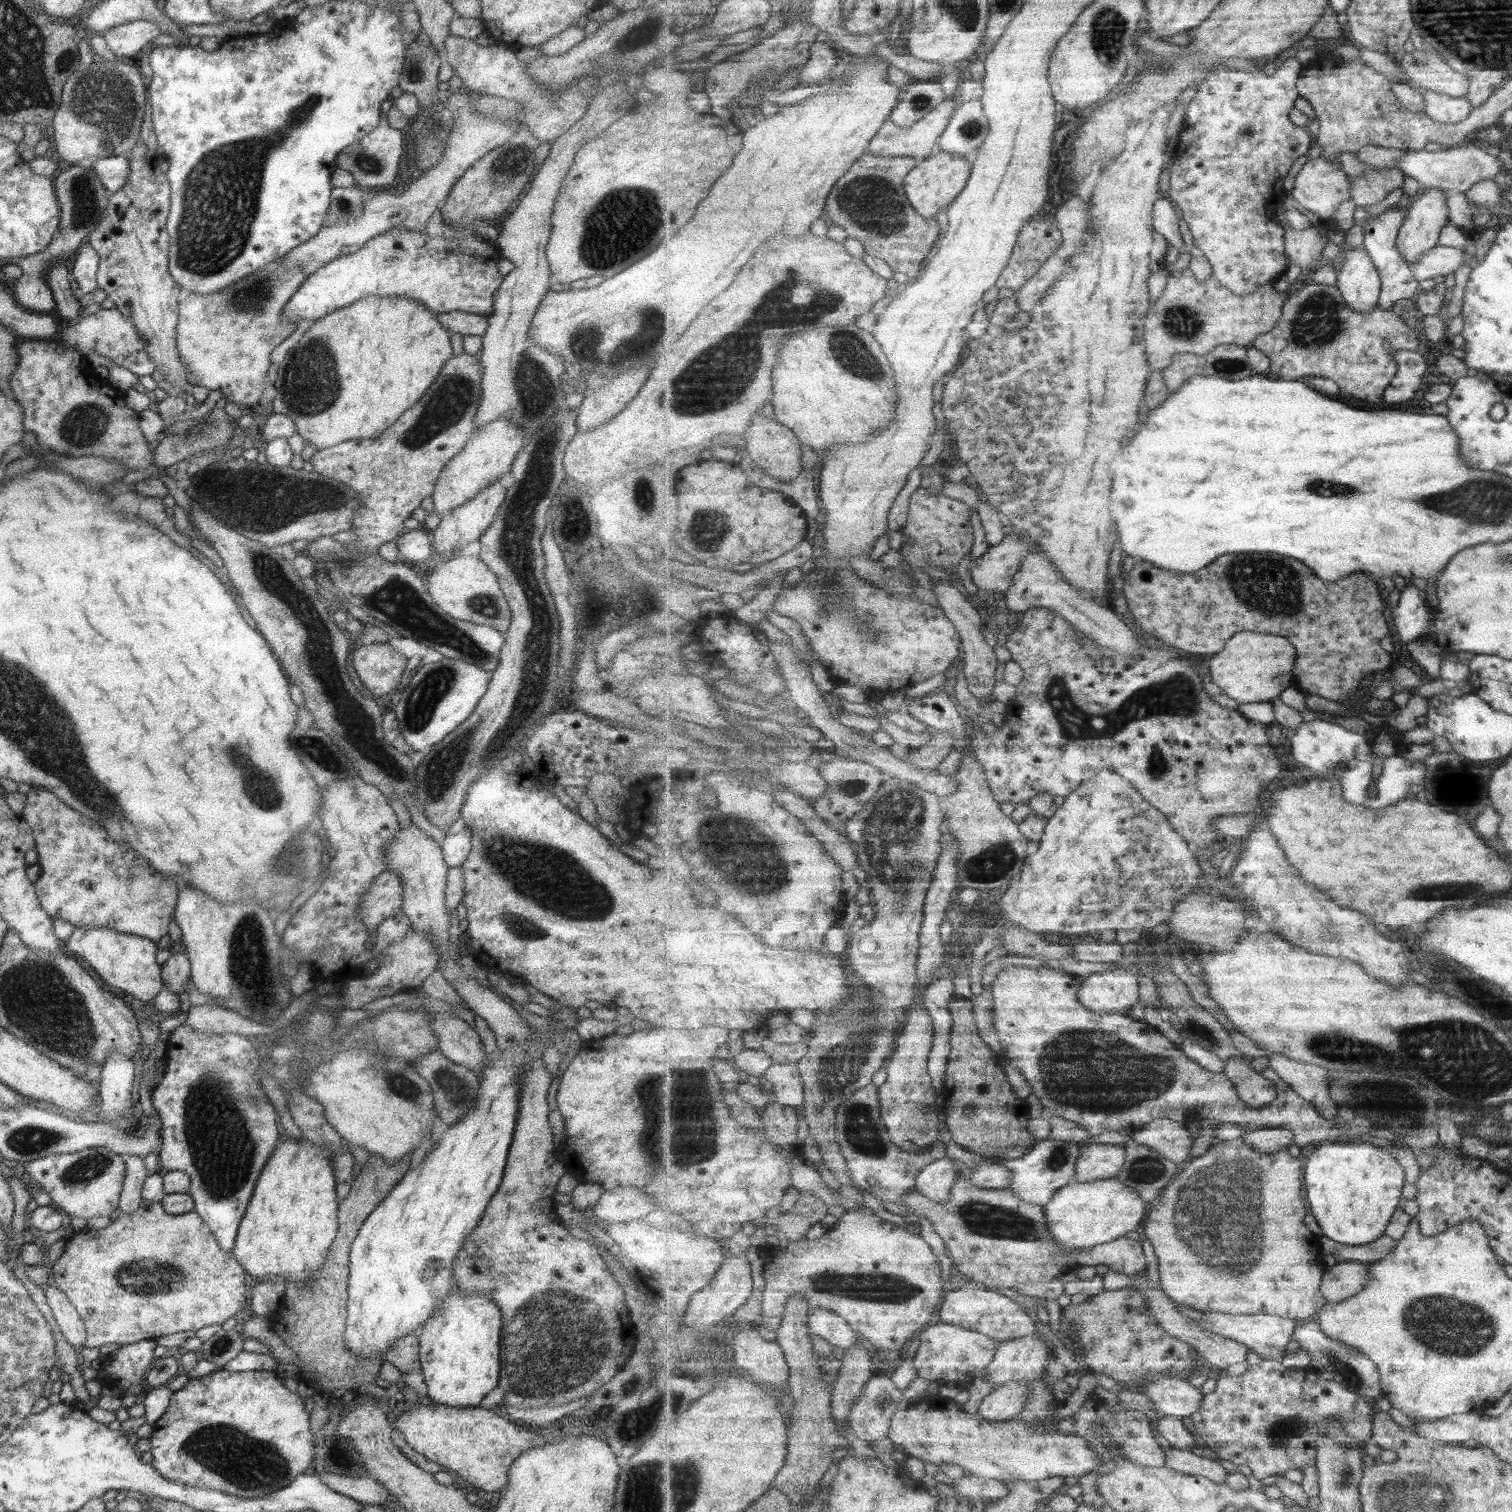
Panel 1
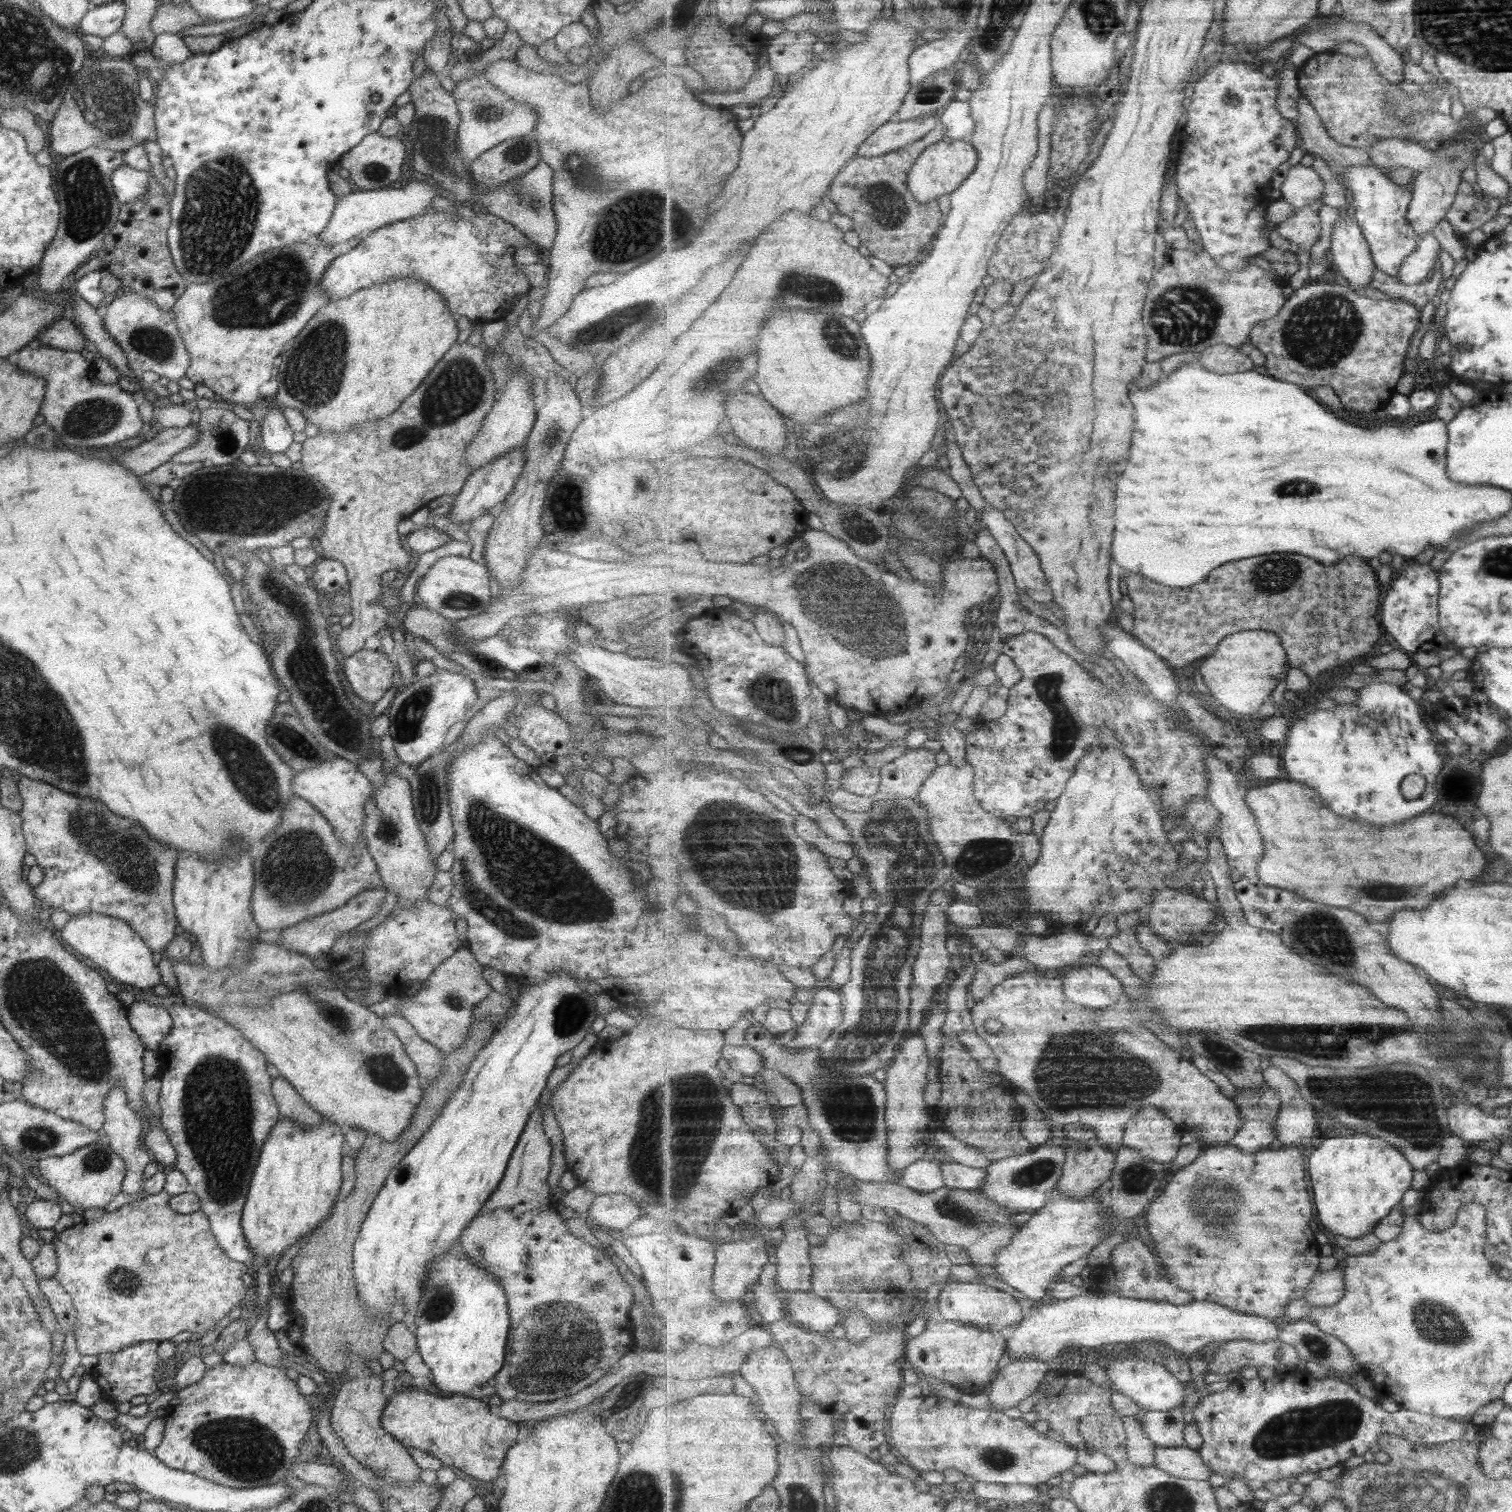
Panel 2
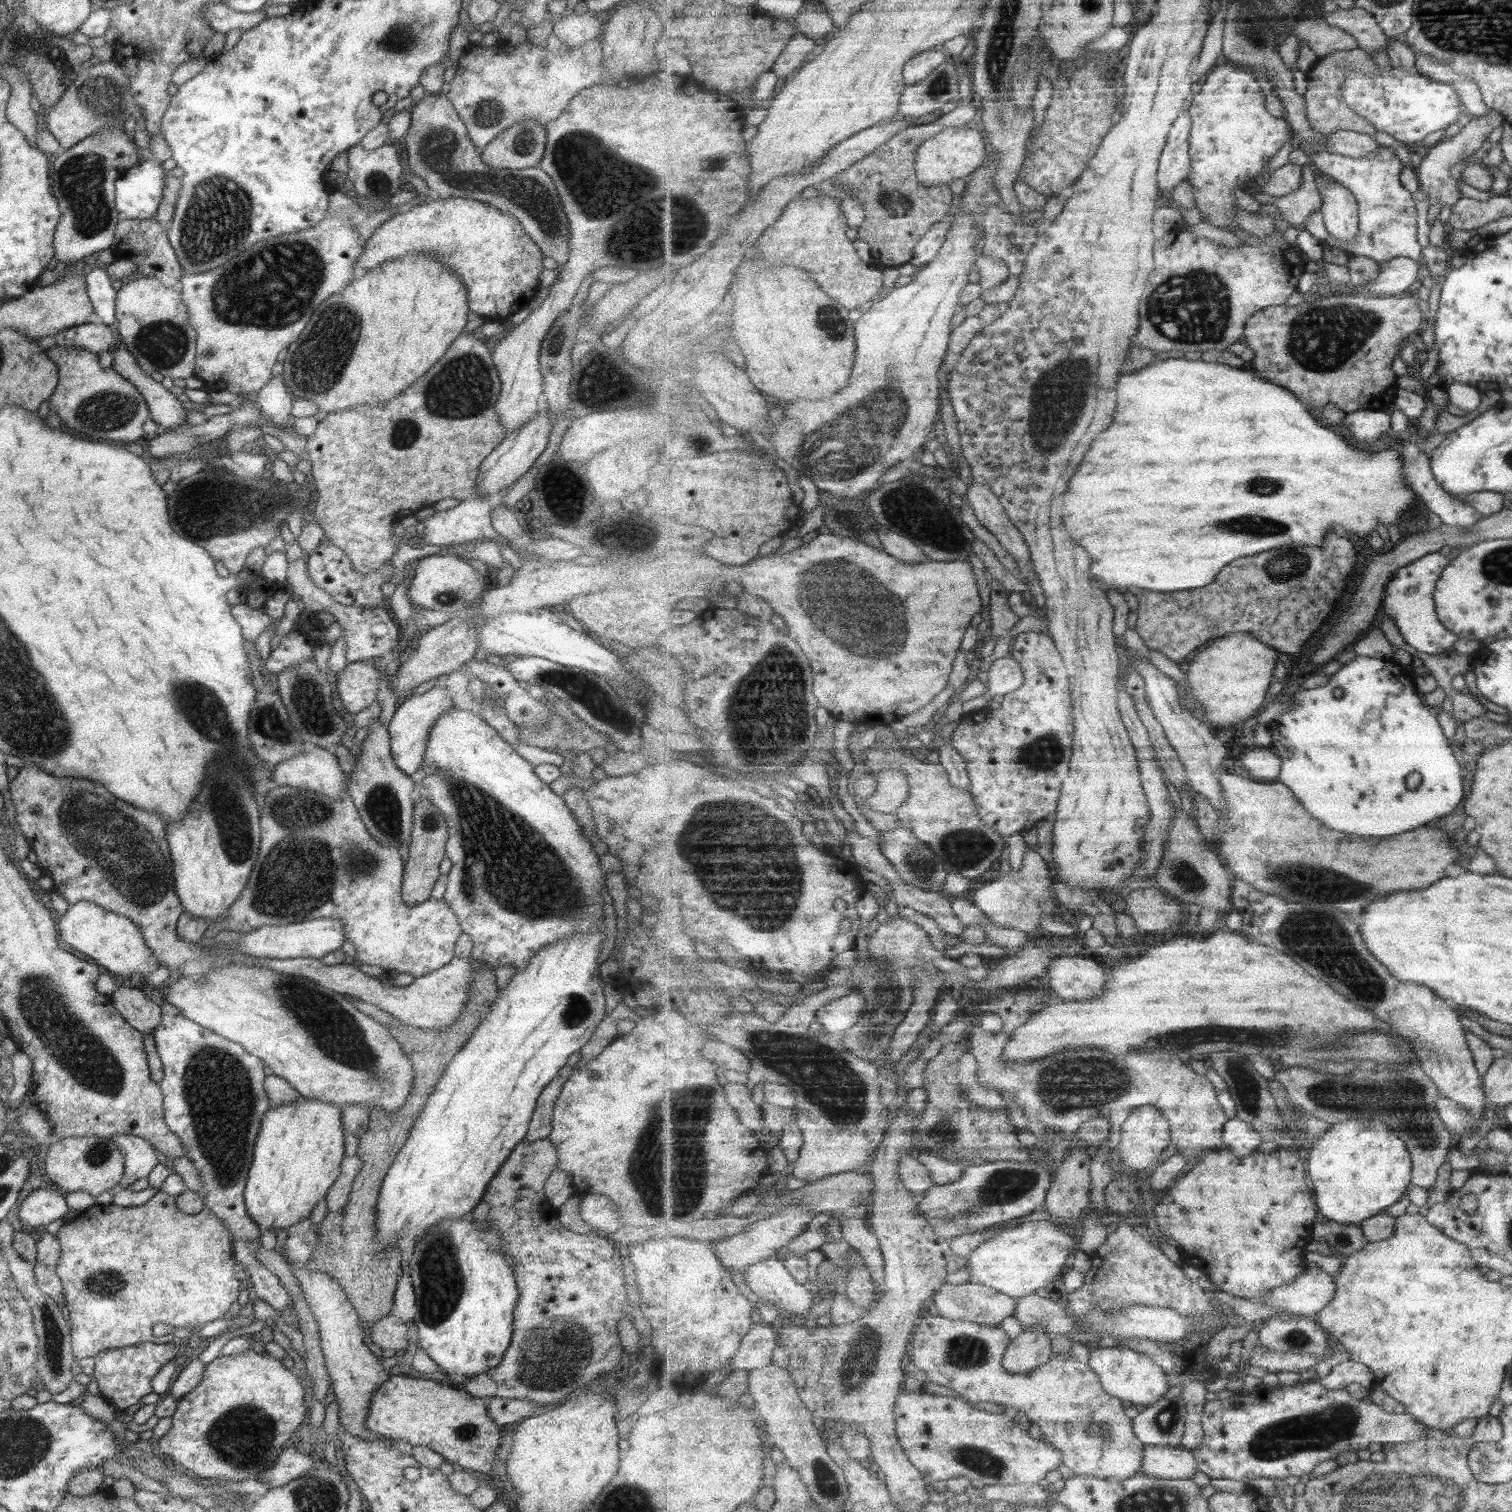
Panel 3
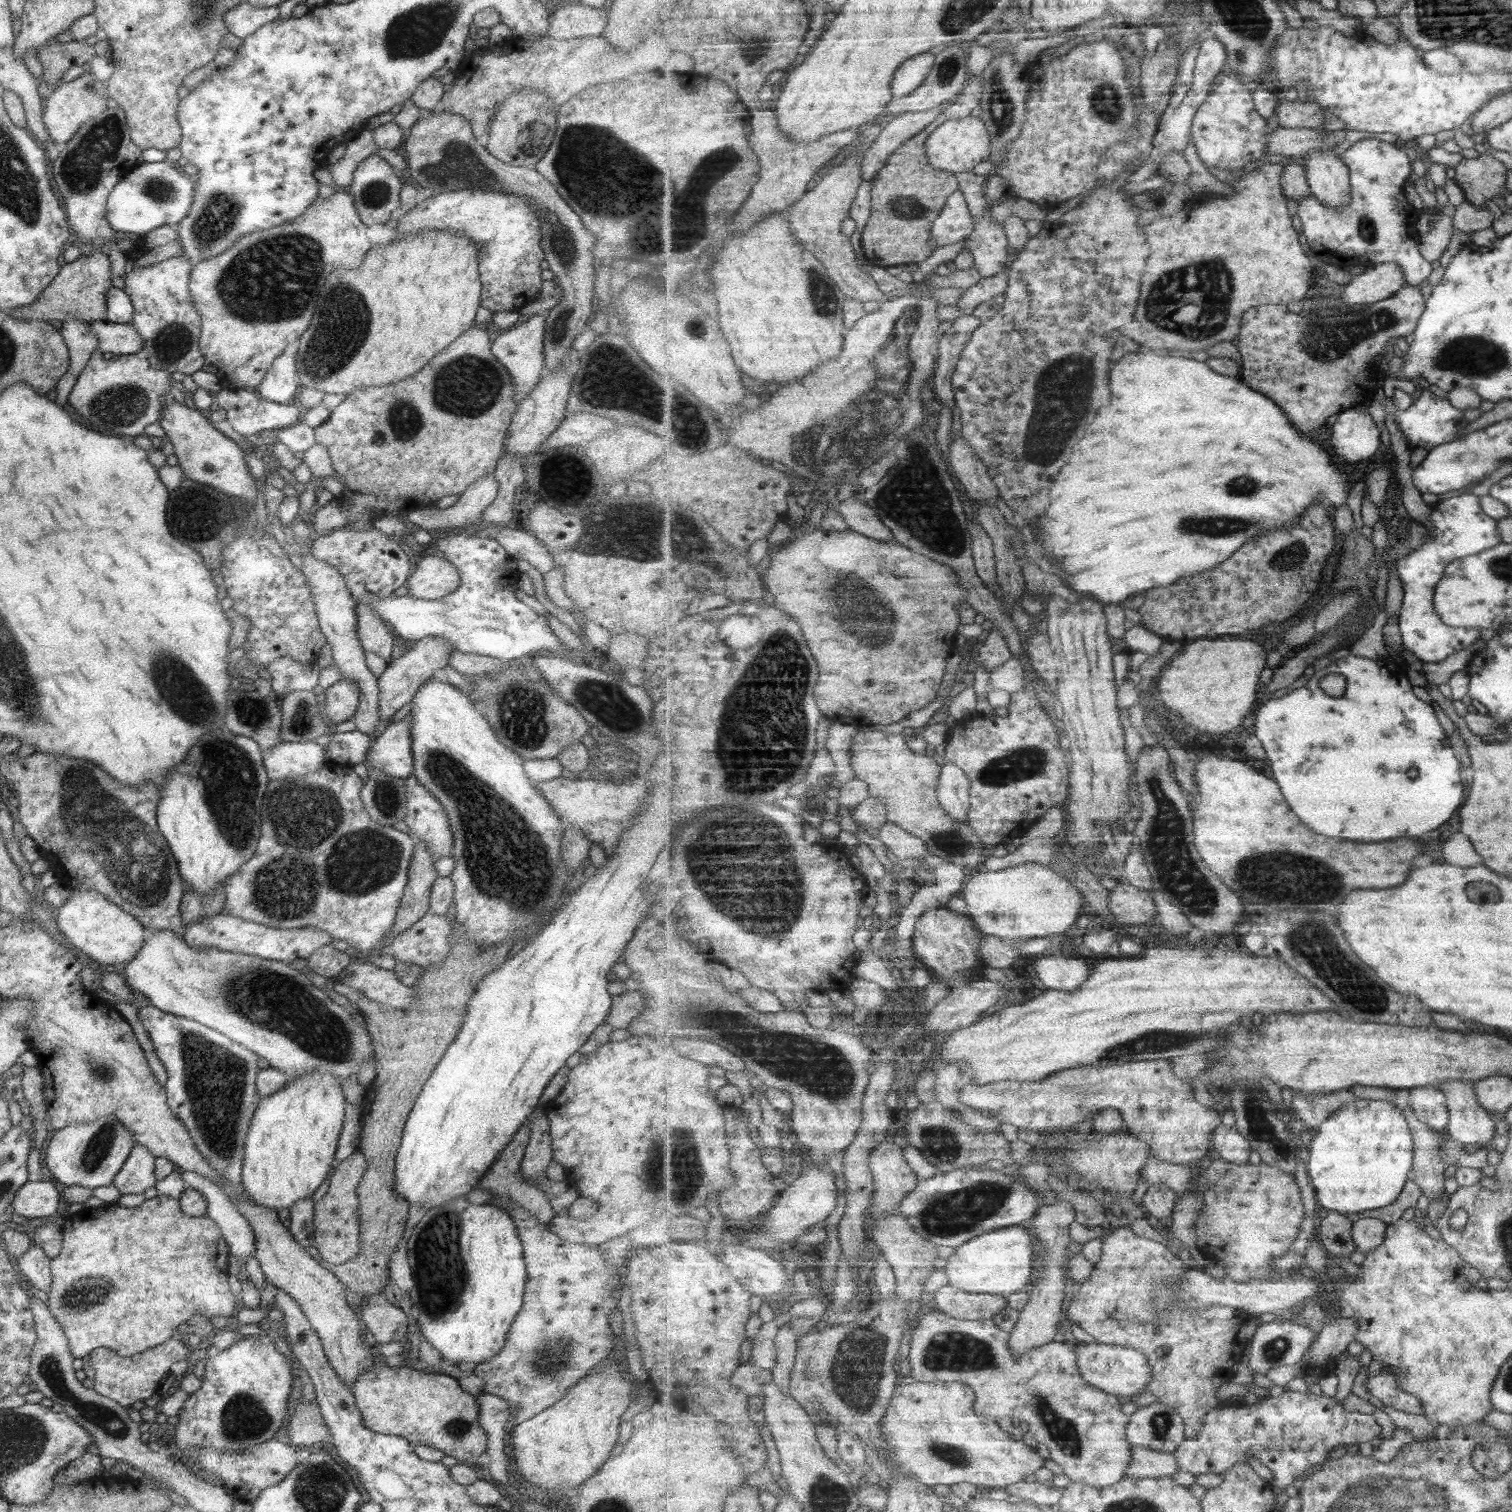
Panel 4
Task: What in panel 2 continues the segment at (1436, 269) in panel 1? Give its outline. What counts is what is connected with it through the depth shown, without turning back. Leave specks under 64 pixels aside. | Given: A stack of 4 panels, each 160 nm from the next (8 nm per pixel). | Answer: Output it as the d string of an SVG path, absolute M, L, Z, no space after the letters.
M1433 231L1427 232L1419 239L1417 250L1404 260L1397 278L1404 285L1423 282L1439 266L1441 249L1441 243L1435 238Z

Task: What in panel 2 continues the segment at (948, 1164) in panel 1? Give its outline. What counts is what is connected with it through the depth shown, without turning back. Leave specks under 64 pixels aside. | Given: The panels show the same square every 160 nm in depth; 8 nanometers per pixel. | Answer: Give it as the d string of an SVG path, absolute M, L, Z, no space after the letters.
M935 1153L908 1166L904 1170L902 1184L926 1193L945 1187L944 1172Z

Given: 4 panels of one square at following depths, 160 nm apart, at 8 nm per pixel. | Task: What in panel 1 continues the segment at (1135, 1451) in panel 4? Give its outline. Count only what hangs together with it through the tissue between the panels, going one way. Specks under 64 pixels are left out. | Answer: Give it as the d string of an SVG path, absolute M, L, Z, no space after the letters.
M1172 1447L1165 1452L1165 1462L1169 1468L1183 1474L1202 1476L1218 1483L1227 1480L1228 1472L1220 1462L1211 1461L1211 1458L1205 1456L1197 1456L1189 1449L1180 1450Z

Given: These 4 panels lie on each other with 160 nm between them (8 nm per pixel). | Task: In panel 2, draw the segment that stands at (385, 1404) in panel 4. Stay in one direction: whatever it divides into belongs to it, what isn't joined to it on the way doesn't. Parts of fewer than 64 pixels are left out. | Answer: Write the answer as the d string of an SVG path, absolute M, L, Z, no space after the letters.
M403 1390L386 1401L380 1423L403 1447L429 1453L443 1466L454 1466L483 1482L493 1482L499 1476L507 1450L517 1442L516 1423L491 1415L484 1399L467 1396L437 1397Z

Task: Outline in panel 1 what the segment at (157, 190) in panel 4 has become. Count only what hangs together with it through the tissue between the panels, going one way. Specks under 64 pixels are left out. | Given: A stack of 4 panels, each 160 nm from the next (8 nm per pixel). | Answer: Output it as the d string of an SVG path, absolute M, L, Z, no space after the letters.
M118 155L109 158L97 158L90 169L103 185L107 194L116 193L125 184L128 173L128 160L126 155Z

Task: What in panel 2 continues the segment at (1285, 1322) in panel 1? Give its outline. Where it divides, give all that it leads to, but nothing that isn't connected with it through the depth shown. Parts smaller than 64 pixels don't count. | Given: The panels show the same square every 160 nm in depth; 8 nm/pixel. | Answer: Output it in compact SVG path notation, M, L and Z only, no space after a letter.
M1097 1294L1076 1296L1067 1300L1058 1299L1056 1303L1048 1301L1034 1302L1032 1308L1026 1312L1023 1321L1007 1342L1011 1360L1039 1359L1052 1363L1057 1360L1061 1352L1075 1346L1095 1348L1104 1351L1105 1346L1125 1343L1134 1349L1140 1344L1161 1342L1170 1349L1183 1356L1191 1358L1200 1351L1203 1346L1211 1342L1225 1343L1237 1340L1249 1340L1259 1343L1277 1341L1281 1333L1282 1322L1269 1317L1261 1317L1233 1311L1216 1302L1208 1300L1193 1301L1187 1305L1173 1305L1168 1302L1157 1302L1145 1299L1127 1298L1117 1294Z

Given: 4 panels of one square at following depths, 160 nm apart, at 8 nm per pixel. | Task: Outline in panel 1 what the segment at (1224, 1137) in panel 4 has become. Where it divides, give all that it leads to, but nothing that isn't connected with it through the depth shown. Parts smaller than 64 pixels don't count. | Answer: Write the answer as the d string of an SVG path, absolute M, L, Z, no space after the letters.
M1260 1128L1245 1132L1243 1140L1249 1143L1255 1150L1265 1154L1285 1151L1287 1146L1294 1144L1296 1134L1289 1129L1282 1128Z

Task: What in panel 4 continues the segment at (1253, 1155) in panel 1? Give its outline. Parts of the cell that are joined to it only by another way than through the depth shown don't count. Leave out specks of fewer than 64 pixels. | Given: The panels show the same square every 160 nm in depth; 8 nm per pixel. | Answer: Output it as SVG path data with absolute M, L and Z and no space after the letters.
M1219 1157L1212 1159L1205 1170L1197 1172L1195 1187L1196 1184L1208 1188L1204 1192L1204 1203L1195 1229L1201 1252L1209 1260L1223 1262L1226 1274L1237 1282L1251 1282L1256 1278L1277 1279L1278 1275L1272 1271L1272 1262L1290 1251L1291 1244L1298 1239L1305 1214L1301 1188L1295 1177L1269 1163L1240 1165Z

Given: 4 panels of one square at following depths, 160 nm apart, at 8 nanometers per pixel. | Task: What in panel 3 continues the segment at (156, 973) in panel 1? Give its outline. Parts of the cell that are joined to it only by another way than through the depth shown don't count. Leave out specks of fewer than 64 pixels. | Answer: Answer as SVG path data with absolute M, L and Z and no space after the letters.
M80 901L69 905L56 922L56 929L63 942L71 948L90 956L100 967L111 974L121 975L125 980L132 973L147 975L155 971L157 960L143 942L137 926L127 917L101 909L91 902Z

